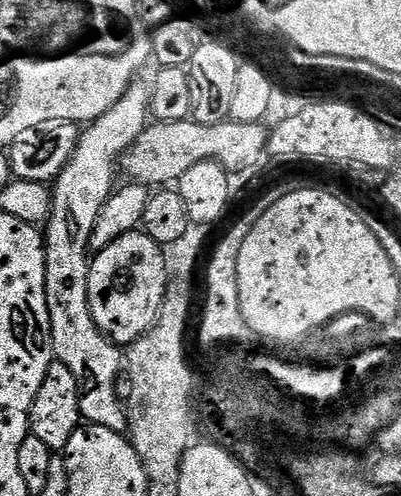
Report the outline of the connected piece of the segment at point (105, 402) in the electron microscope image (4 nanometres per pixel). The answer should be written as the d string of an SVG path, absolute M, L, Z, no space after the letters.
M138 82L129 88L116 106L112 106L112 110L93 121L87 127L90 129L79 135L72 158L58 179L53 181L54 205L44 228L46 297L57 363L68 366L78 380L78 387L82 390L80 410L83 421L121 434L128 428L128 412L124 404L122 408L122 400L118 397L118 375L124 372L124 356L118 353L121 352L119 345L109 340L92 318L88 302L88 274L92 259L90 239L100 212L119 183L120 161L145 134L151 120L150 88Z

